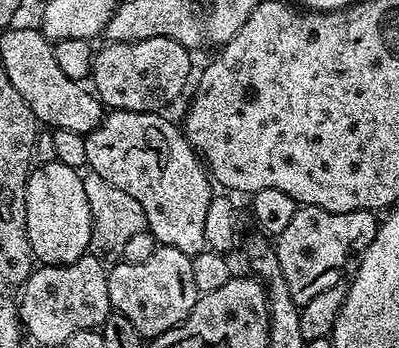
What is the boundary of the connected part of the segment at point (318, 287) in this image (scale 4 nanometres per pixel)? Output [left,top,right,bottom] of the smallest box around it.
[273,206,380,305]

